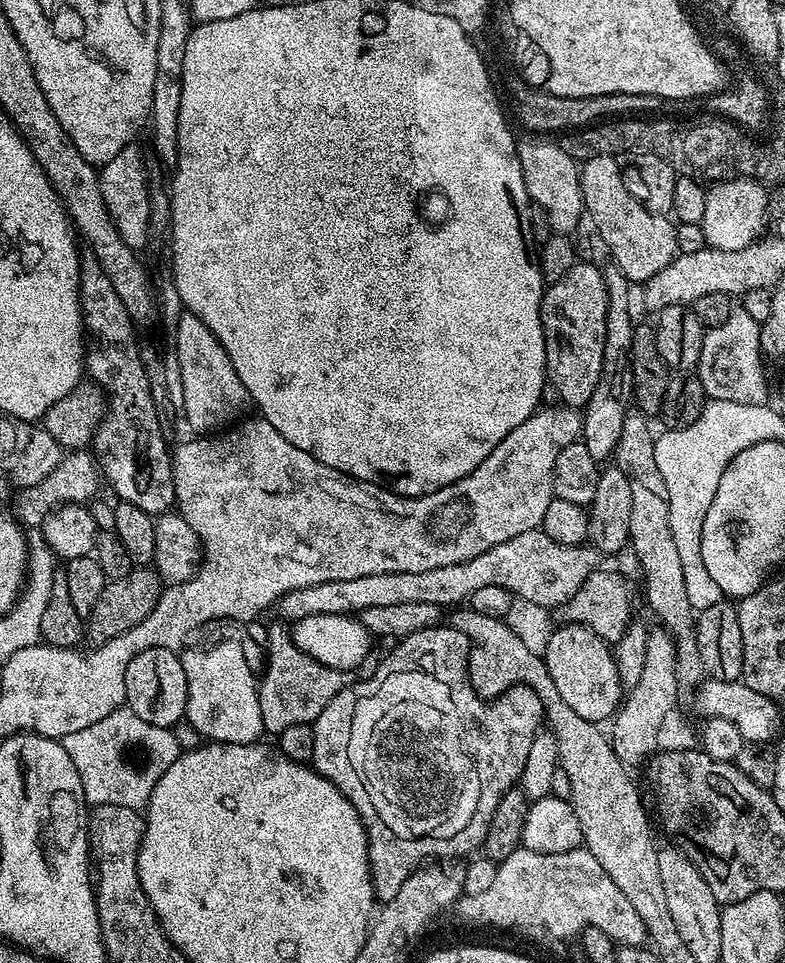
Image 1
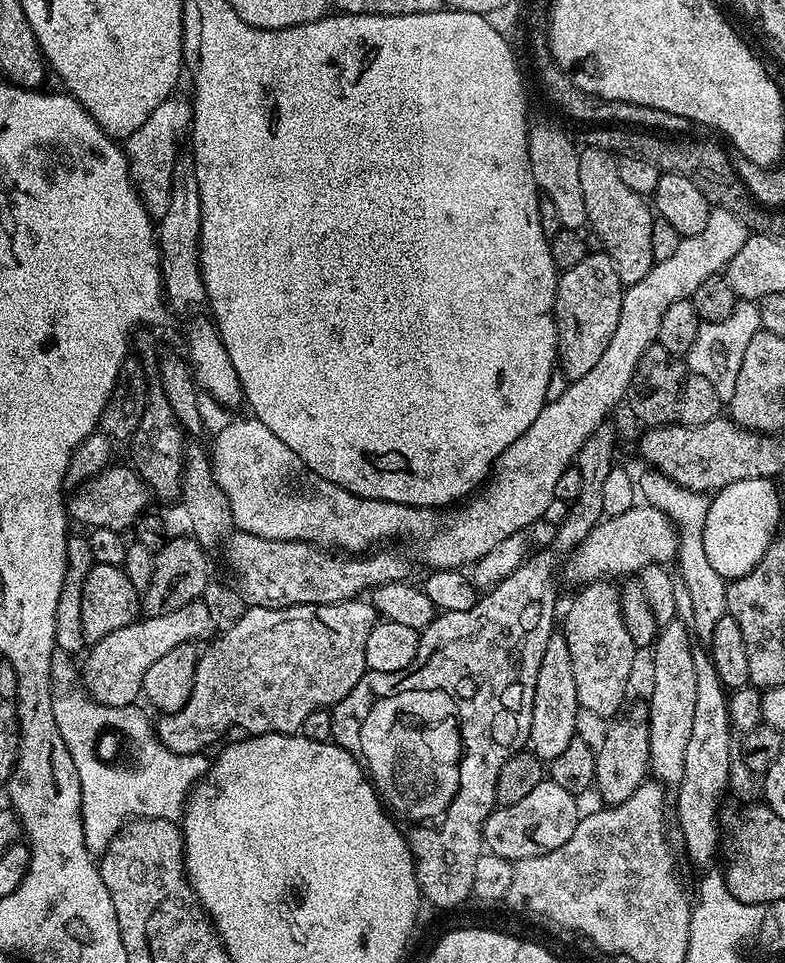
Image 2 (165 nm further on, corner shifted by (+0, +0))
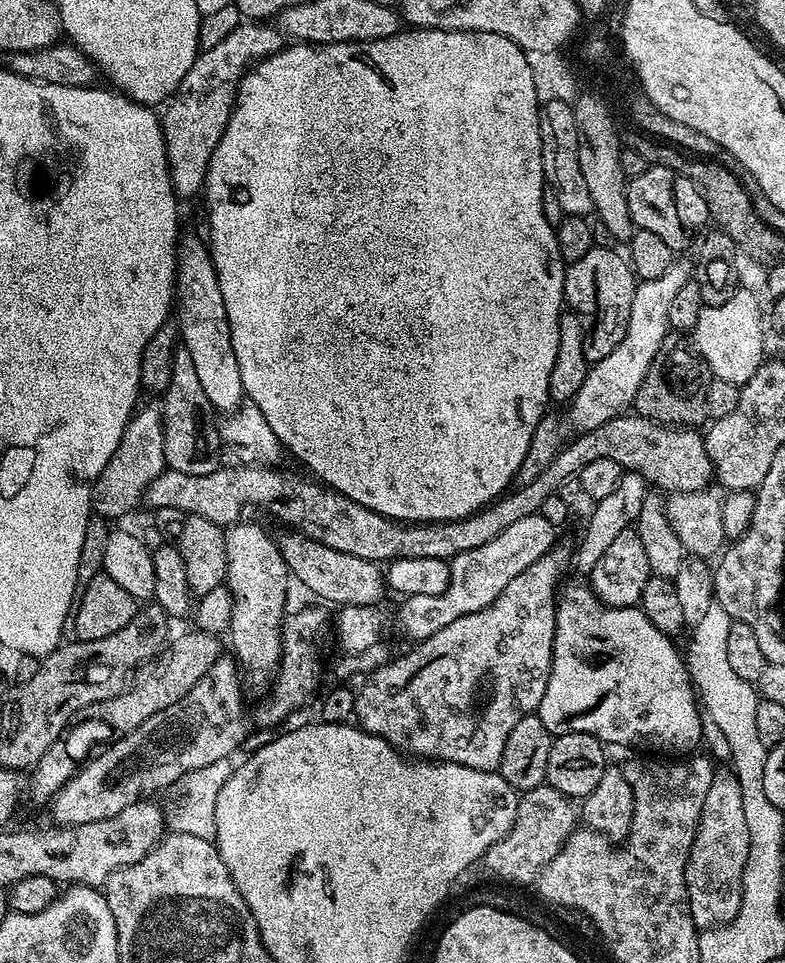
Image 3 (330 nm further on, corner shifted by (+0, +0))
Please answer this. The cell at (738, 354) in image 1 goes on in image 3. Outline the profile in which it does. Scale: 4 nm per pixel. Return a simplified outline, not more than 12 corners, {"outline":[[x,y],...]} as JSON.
{"outline":[[746,286],[705,307],[690,340],[715,379],[745,384],[766,359]]}

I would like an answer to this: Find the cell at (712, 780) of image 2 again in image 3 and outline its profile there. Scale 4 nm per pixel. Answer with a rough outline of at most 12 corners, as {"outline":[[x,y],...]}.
{"outline":[[717,771],[686,862],[697,929],[736,917],[750,834]]}

